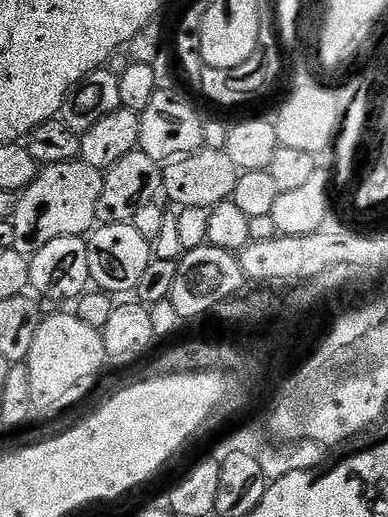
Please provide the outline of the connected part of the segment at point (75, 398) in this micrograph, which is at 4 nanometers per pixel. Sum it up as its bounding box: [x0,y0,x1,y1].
[27,311,107,414]

